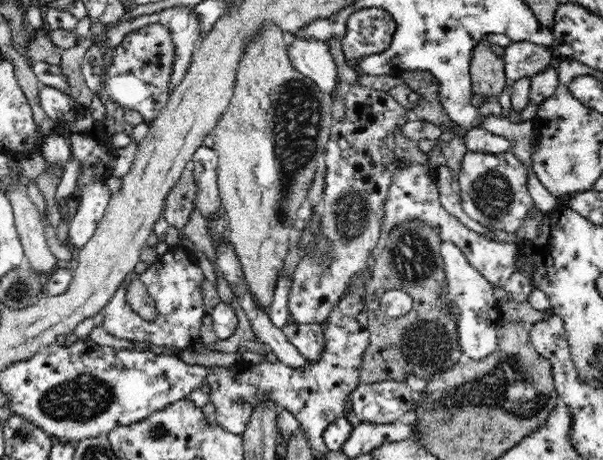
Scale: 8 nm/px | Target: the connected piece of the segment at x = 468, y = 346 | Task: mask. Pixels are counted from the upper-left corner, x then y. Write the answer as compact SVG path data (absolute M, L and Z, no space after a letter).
M442 241L446 285L443 295L451 300L451 312L457 316L458 340L464 360L481 360L499 347L497 328L501 324L501 310L494 297L493 287L473 266L469 265L463 252L449 241Z

